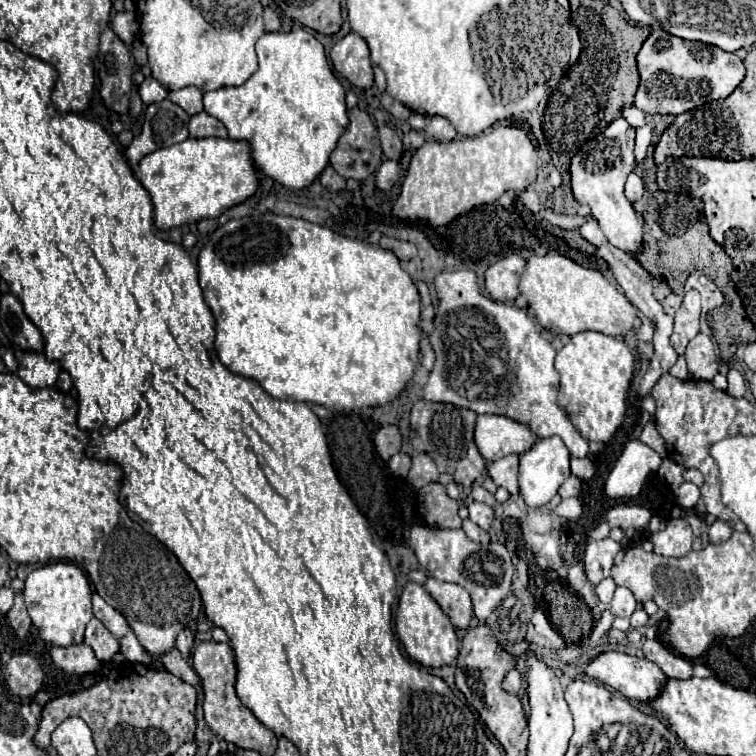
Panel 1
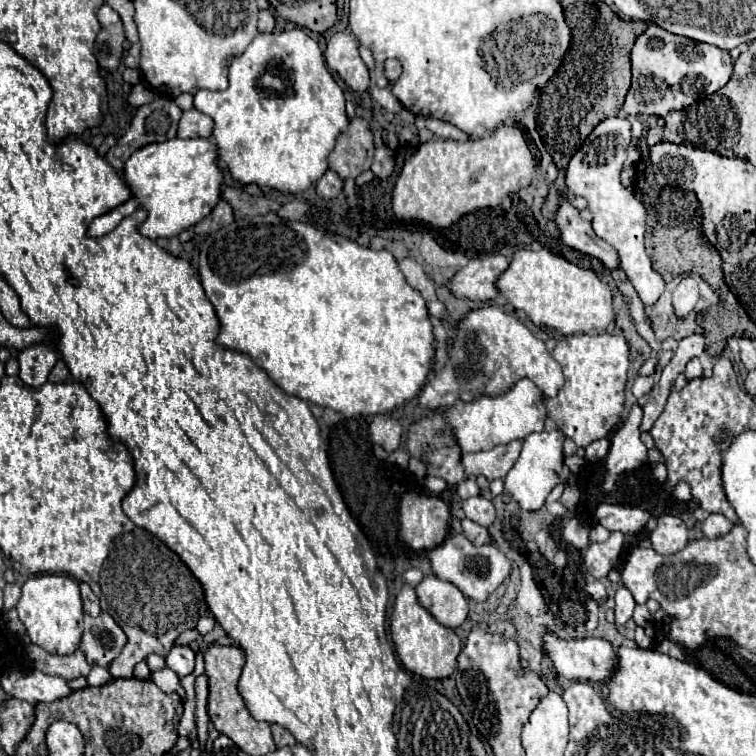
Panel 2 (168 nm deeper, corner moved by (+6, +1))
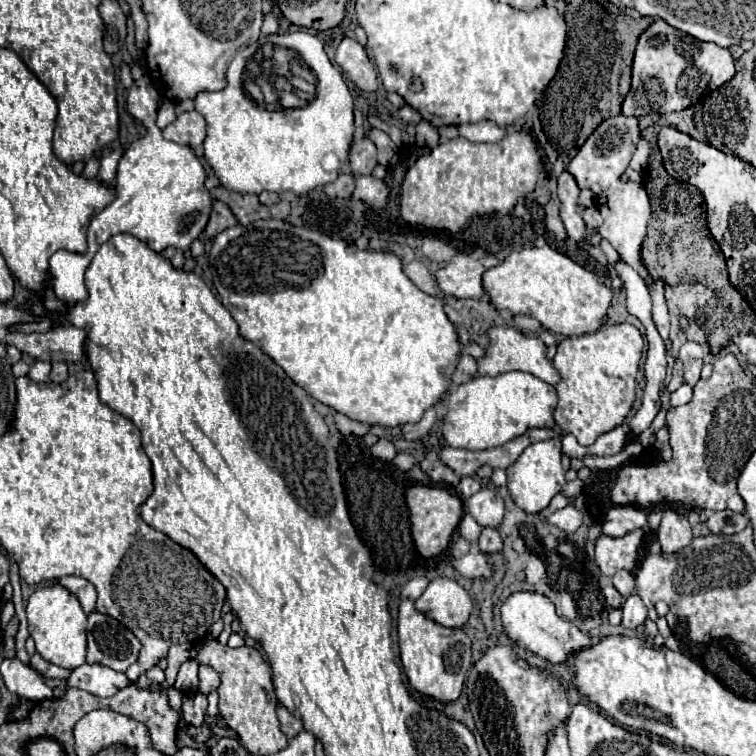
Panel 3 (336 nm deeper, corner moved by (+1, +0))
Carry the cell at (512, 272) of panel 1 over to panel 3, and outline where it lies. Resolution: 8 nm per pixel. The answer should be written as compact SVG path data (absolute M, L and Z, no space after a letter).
M458 252L446 266L436 270L436 280L444 294L452 294L456 298L480 298L484 296L482 274L496 264L498 260L494 256L474 260L468 254Z

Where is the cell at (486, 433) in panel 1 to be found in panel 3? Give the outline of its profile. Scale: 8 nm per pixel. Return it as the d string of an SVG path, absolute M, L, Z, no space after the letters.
M506 372L502 376L478 376L446 396L448 414L442 434L448 446L466 450L488 450L522 436L530 428L554 428L556 388L528 372Z

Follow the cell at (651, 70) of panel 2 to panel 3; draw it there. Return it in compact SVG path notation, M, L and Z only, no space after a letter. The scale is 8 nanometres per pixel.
M658 18L650 24L636 46L634 68L632 68L632 88L622 102L624 116L646 116L646 114L666 114L674 110L684 110L698 102L706 92L716 90L734 76L734 60L728 48L712 42L702 42L672 28L668 22Z

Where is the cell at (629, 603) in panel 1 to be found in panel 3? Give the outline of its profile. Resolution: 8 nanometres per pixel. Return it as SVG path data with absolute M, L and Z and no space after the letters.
M630 594L624 602L624 618L622 618L622 626L626 628L638 628L644 624L646 616L648 616L648 608L644 606L644 602L640 600L638 594Z

